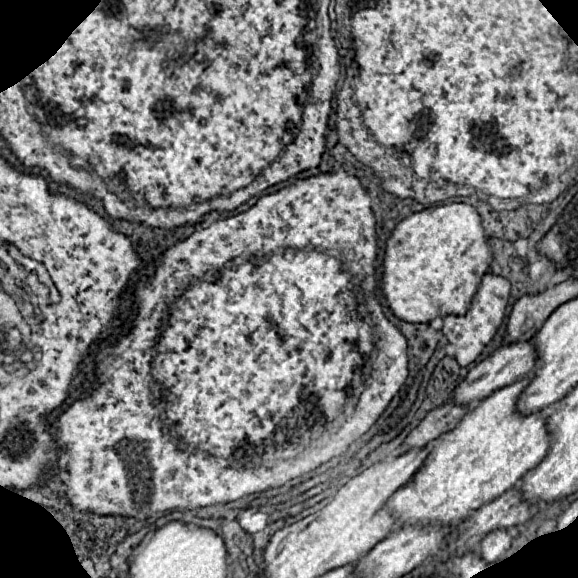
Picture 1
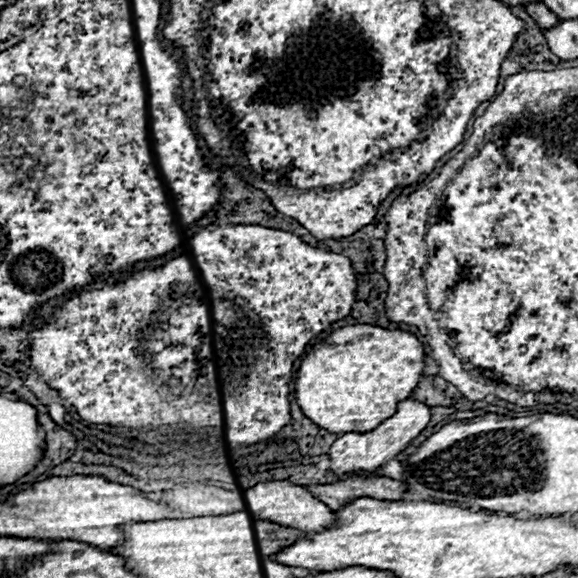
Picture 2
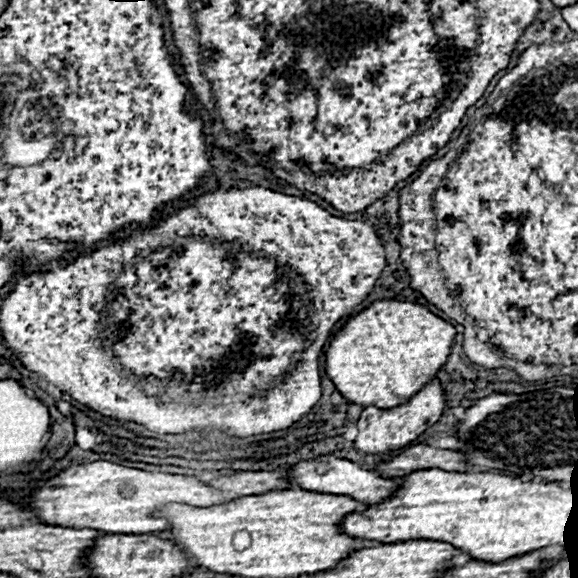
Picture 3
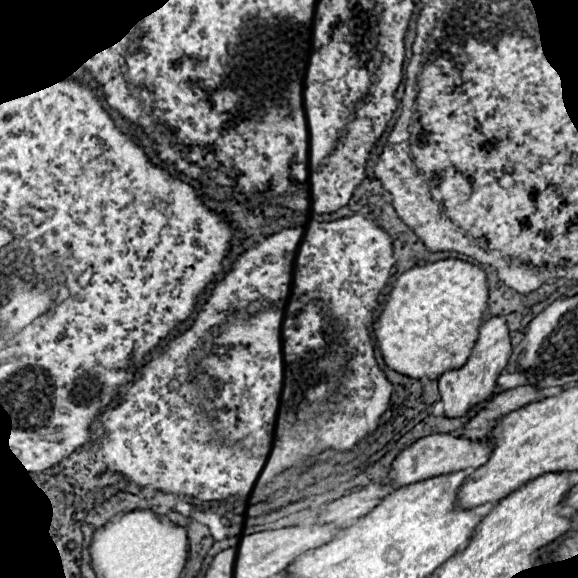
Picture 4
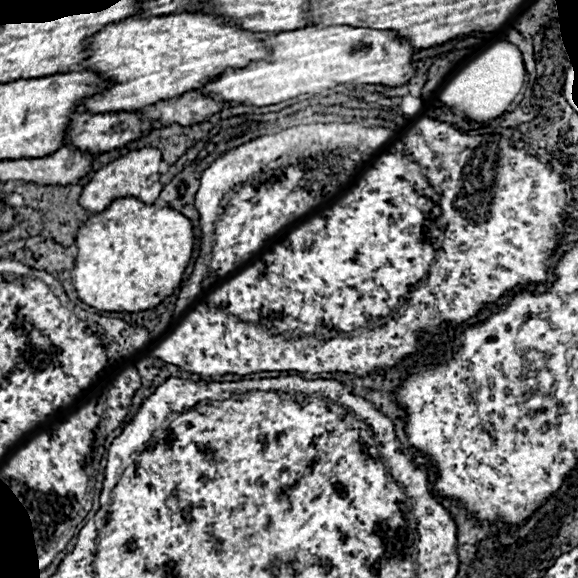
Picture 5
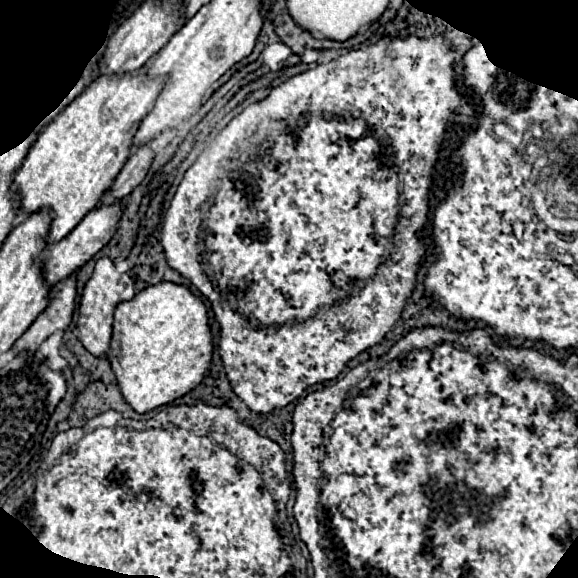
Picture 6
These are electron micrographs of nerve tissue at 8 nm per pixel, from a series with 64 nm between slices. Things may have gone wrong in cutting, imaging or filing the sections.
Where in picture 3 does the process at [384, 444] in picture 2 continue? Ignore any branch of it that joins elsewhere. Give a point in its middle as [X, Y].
[381, 431]

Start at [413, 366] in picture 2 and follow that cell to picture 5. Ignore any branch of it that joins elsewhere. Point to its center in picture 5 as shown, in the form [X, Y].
[131, 259]

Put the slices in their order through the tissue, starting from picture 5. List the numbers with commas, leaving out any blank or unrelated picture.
5, 1, 6, 3, 4, 2

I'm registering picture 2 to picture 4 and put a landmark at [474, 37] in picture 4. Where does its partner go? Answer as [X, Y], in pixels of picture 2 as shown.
[534, 146]

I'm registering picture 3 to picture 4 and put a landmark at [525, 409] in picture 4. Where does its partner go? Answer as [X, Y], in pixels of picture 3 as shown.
[426, 471]

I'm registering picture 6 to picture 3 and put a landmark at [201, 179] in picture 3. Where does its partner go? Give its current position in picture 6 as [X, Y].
[419, 301]

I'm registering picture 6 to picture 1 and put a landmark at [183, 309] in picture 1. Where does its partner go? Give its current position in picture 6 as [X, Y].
[388, 245]

